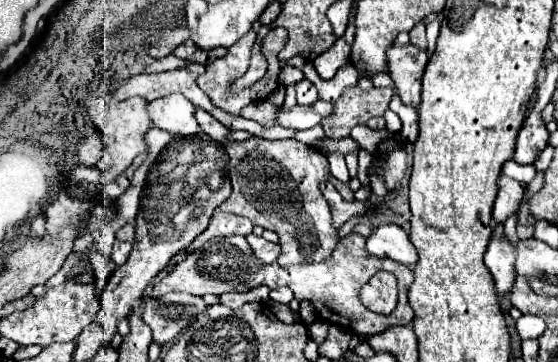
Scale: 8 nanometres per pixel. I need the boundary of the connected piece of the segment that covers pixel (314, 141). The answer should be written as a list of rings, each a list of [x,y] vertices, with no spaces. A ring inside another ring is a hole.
[[[316,125],[316,127],[312,127],[312,129],[308,129],[308,131],[296,131],[296,135],[294,135],[298,141],[306,141],[306,145],[314,145],[314,147],[318,147],[318,143],[320,143],[320,139],[324,137],[324,131],[322,131],[322,127],[320,125]]]

